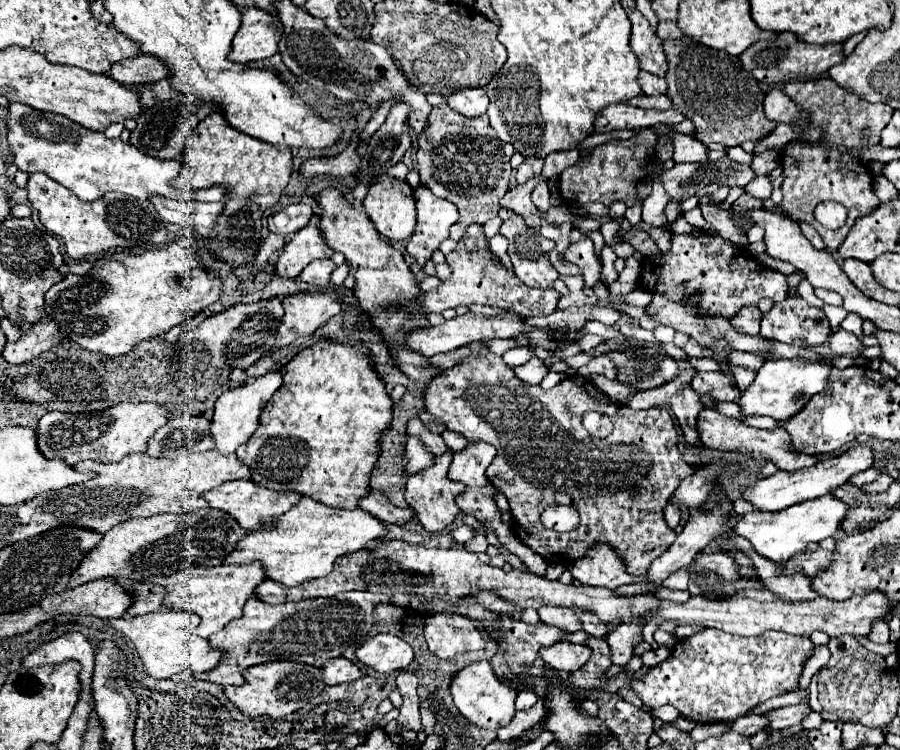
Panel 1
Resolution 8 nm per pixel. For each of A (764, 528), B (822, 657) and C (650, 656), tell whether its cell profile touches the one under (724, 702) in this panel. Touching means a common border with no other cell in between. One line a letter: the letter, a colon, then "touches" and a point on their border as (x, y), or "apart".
A: apart
B: touches (804, 666)
C: touches (663, 661)

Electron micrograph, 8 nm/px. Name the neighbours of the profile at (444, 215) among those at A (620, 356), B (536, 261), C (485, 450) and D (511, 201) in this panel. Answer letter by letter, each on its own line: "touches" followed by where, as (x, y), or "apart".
A: apart
B: apart
C: apart
D: apart

